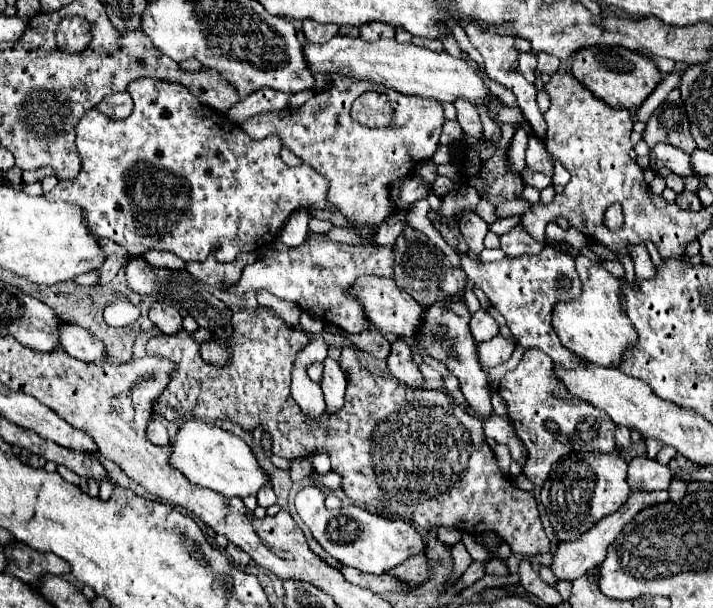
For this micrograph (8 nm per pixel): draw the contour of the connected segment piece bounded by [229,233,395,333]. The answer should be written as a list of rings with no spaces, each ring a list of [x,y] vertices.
[[[309,233],[307,241],[291,249],[287,253],[275,253],[271,257],[259,259],[243,269],[243,277],[235,287],[229,291],[233,293],[247,293],[255,289],[267,289],[269,293],[297,303],[301,309],[309,311],[311,315],[339,325],[347,333],[361,333],[369,327],[369,319],[357,301],[357,297],[349,295],[347,289],[363,275],[377,275],[377,277],[393,277],[395,255],[393,247],[355,247],[343,245],[327,239],[325,233]]]

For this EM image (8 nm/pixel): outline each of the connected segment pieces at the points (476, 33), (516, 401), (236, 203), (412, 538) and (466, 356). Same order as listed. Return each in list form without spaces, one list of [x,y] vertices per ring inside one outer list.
[[[465,23],[465,31],[467,31],[467,35],[469,35],[473,47],[483,55],[487,75],[489,75],[495,83],[499,83],[499,85],[503,85],[505,89],[513,91],[513,95],[517,97],[517,103],[519,103],[519,107],[525,111],[525,117],[529,119],[529,123],[533,123],[533,127],[537,127],[537,137],[543,139],[543,135],[545,135],[545,121],[543,121],[543,115],[541,115],[541,111],[539,111],[539,107],[537,107],[537,103],[535,103],[535,93],[537,93],[537,89],[535,89],[533,83],[529,83],[529,81],[519,73],[519,59],[517,59],[517,57],[519,57],[519,51],[515,49],[515,39],[513,39],[513,37],[507,37],[507,35],[497,35],[497,33],[493,31],[493,27],[481,29],[481,27],[475,25],[475,23]]]
[[[527,349],[517,369],[509,371],[501,379],[499,395],[507,403],[509,421],[513,423],[517,437],[527,447],[523,473],[539,487],[545,483],[549,467],[561,455],[569,451],[609,453],[615,449],[615,423],[609,415],[605,415],[605,411],[597,411],[597,407],[589,407],[589,403],[573,399],[573,395],[569,395],[569,391],[553,379],[553,361],[537,349]]]
[[[137,79],[137,81],[129,83],[127,91],[133,97],[133,113],[127,119],[111,121],[109,117],[105,117],[97,109],[89,109],[81,117],[81,123],[77,125],[77,141],[75,143],[77,143],[77,151],[79,151],[79,157],[83,161],[83,167],[81,167],[81,171],[79,171],[79,175],[75,179],[59,181],[57,187],[45,195],[49,201],[71,201],[71,203],[77,203],[83,209],[83,215],[87,219],[89,229],[97,237],[107,237],[107,239],[115,241],[117,245],[125,247],[129,251],[129,255],[135,255],[135,257],[141,257],[149,249],[159,249],[159,251],[175,253],[183,261],[205,261],[207,255],[211,253],[211,249],[215,245],[219,245],[217,255],[215,255],[217,261],[231,263],[239,253],[257,251],[261,247],[267,247],[267,245],[271,245],[271,239],[275,243],[281,227],[285,225],[289,215],[293,215],[295,211],[309,211],[311,213],[313,209],[325,209],[329,179],[325,179],[321,173],[313,171],[313,167],[309,167],[309,165],[287,167],[281,161],[281,157],[279,157],[279,151],[281,151],[279,135],[269,135],[265,139],[249,137],[241,129],[241,125],[231,123],[223,113],[213,111],[211,107],[205,107],[197,97],[193,97],[179,83],[161,83],[161,81],[153,81],[153,79]]]
[[[305,487],[295,497],[295,509],[303,523],[309,527],[317,543],[337,561],[347,567],[355,567],[365,573],[385,573],[395,565],[403,563],[411,555],[419,555],[425,551],[425,541],[421,533],[403,519],[383,519],[359,507],[341,507],[337,511],[329,511],[323,505],[323,491],[317,487]]]
[[[463,301],[453,303],[453,307],[429,307],[425,313],[425,337],[415,339],[417,345],[431,357],[443,361],[453,375],[459,377],[461,381],[461,391],[473,409],[473,413],[485,421],[493,415],[491,407],[491,389],[487,381],[487,371],[481,367],[477,359],[477,347],[475,341],[471,341],[471,329],[469,329],[469,311]]]

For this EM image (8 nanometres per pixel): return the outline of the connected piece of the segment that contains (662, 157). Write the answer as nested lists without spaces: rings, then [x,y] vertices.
[[[659,143],[657,147],[651,149],[651,157],[655,157],[659,163],[663,163],[669,171],[681,175],[681,177],[687,177],[687,175],[693,175],[693,165],[691,165],[691,157],[687,153],[683,153],[681,149],[677,147],[669,147],[669,145],[663,145]]]

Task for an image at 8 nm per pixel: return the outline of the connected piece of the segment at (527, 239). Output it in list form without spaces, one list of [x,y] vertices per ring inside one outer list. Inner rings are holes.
[[[515,225],[509,233],[501,235],[500,237],[500,247],[508,256],[519,257],[519,255],[535,255],[539,251],[543,251],[543,243],[535,241],[527,231],[525,227],[521,225]],[[505,239],[511,239],[505,243]]]

